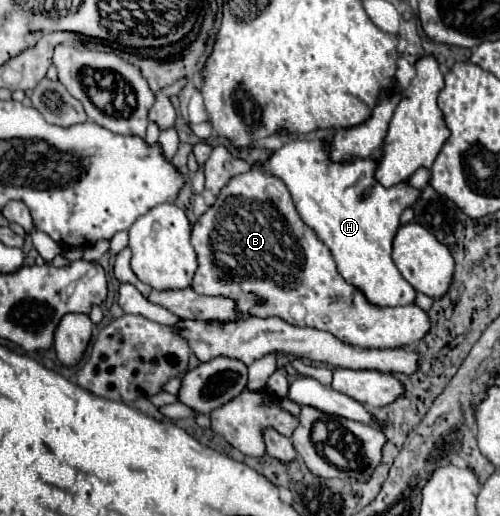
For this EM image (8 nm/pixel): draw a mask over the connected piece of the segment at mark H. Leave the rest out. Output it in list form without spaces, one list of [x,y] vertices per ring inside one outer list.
[[[280,130],[278,138],[282,140],[282,148],[274,150],[268,156],[268,160],[256,164],[256,168],[280,178],[286,184],[286,188],[292,194],[292,200],[294,200],[294,206],[296,206],[300,218],[330,248],[342,278],[346,282],[354,284],[356,288],[360,288],[366,294],[366,298],[378,306],[414,304],[416,290],[402,278],[396,264],[392,262],[392,240],[394,240],[394,234],[400,226],[402,210],[406,206],[412,206],[418,200],[420,190],[412,188],[408,184],[408,180],[400,182],[398,186],[390,186],[390,188],[384,188],[382,184],[378,184],[374,178],[378,162],[372,156],[370,158],[354,158],[348,162],[334,162],[334,160],[330,160],[330,146],[324,140],[292,138],[286,130]]]

